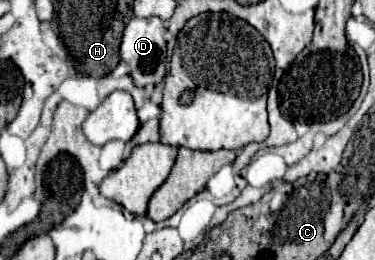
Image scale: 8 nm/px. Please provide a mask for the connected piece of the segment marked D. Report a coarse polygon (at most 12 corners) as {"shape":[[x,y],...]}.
{"shape":[[132,18],[120,58],[136,86],[166,74],[160,18]]}

